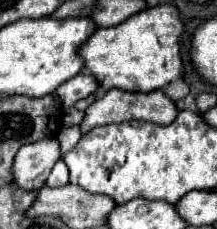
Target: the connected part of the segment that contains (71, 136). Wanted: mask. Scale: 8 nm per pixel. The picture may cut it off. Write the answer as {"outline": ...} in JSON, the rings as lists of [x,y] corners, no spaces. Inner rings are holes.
{"outline":[[[73,126],[73,128],[61,128],[59,134],[57,134],[57,138],[59,138],[59,146],[61,146],[61,158],[63,158],[63,156],[65,156],[71,148],[75,148],[75,144],[79,142],[79,138],[81,138],[79,126]]]}

